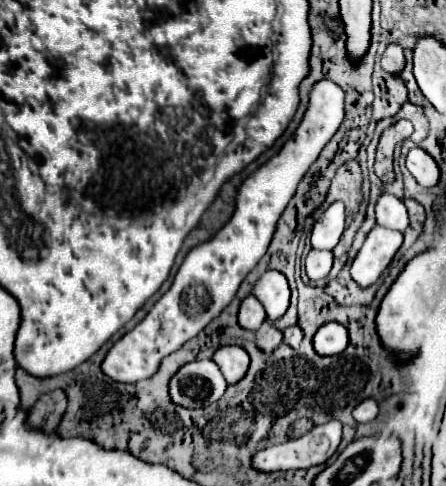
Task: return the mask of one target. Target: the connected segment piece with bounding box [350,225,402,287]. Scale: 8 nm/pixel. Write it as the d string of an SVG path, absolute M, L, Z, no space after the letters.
M376 225L362 249L358 251L354 263L352 263L352 279L356 279L356 283L360 287L368 287L372 283L378 281L378 277L382 275L382 271L390 265L392 257L396 255L396 251L402 245L402 233L400 231L392 231L386 227Z

